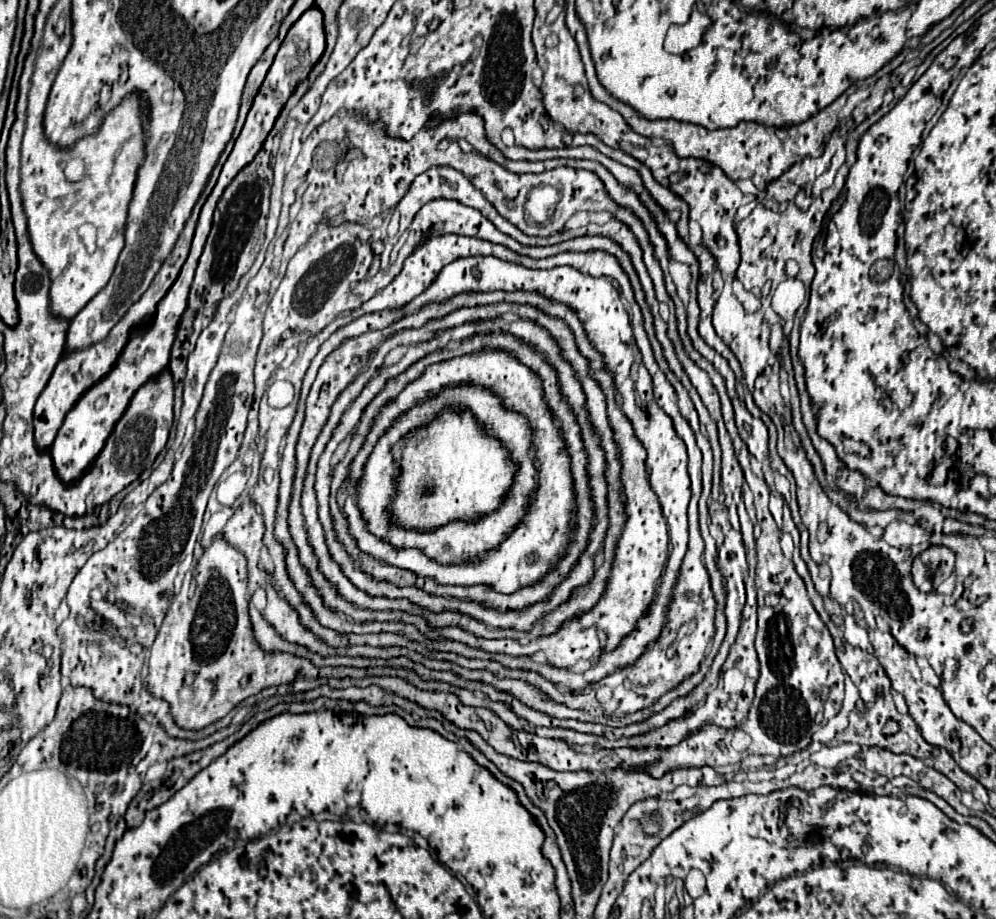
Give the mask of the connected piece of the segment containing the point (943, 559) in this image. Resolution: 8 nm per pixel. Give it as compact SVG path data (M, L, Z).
M930 546L918 554L912 562L912 578L918 590L932 592L936 590L954 570L954 552L946 546Z

